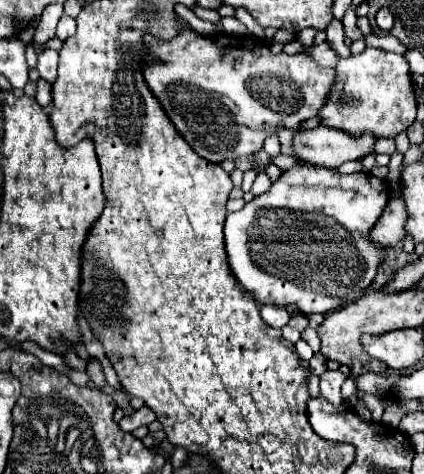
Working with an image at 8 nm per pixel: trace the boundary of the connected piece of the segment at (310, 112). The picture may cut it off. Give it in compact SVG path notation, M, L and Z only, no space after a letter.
M179 31L173 39L165 41L165 39L159 39L155 35L143 35L143 45L147 47L147 51L143 53L143 61L141 61L141 71L143 71L143 77L145 77L145 83L147 87L151 89L151 93L157 97L157 101L161 103L163 111L167 113L167 117L171 119L171 123L175 125L175 129L181 133L181 137L193 147L193 151L197 155L201 155L203 159L211 161L211 163L221 163L223 159L235 159L239 155L251 155L251 153L257 153L261 147L263 147L263 141L277 133L281 127L291 127L293 131L299 131L299 123L309 119L309 117L317 117L319 113L319 107L323 107L323 101L327 99L327 91L331 89L331 83L335 79L335 71L329 69L329 67L319 67L311 57L307 55L287 55L287 53L279 53L279 55L271 55L271 49L267 43L263 41L257 41L257 39L251 39L251 37L233 37L233 35L217 35L217 37L205 37L197 31Z

